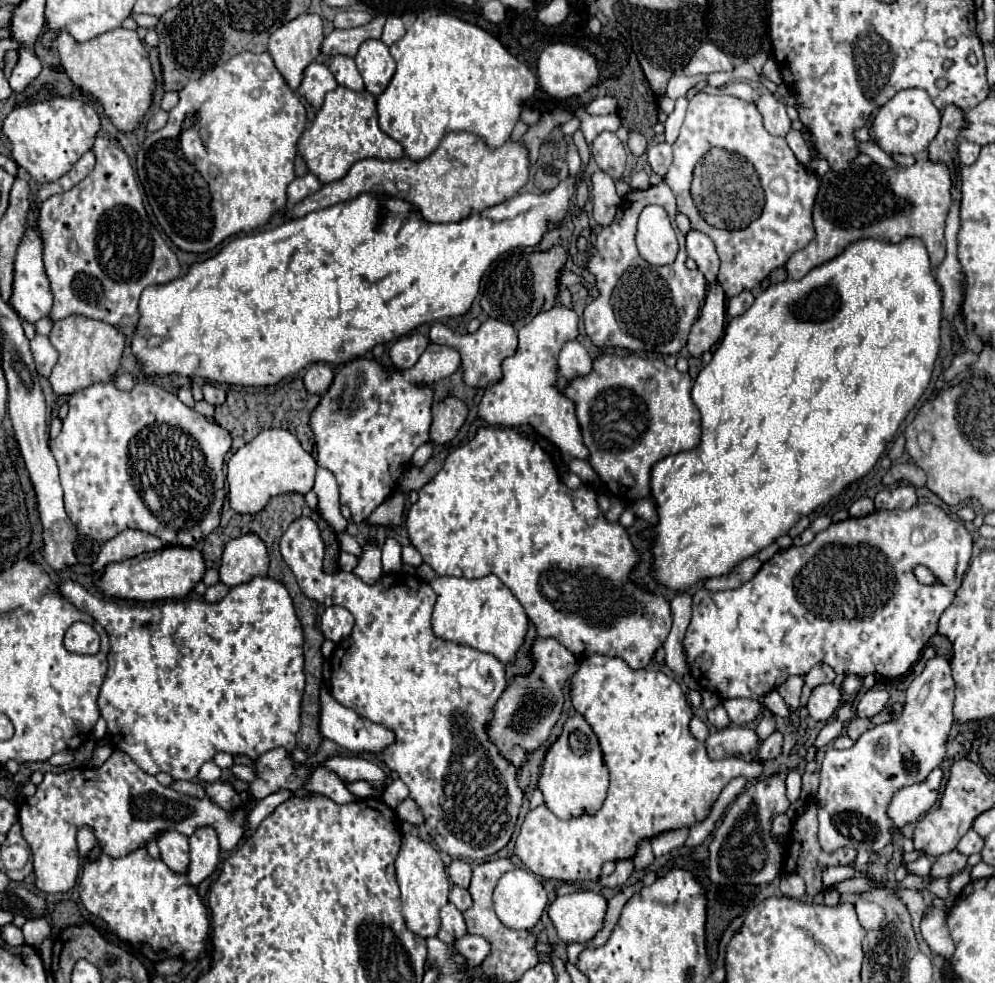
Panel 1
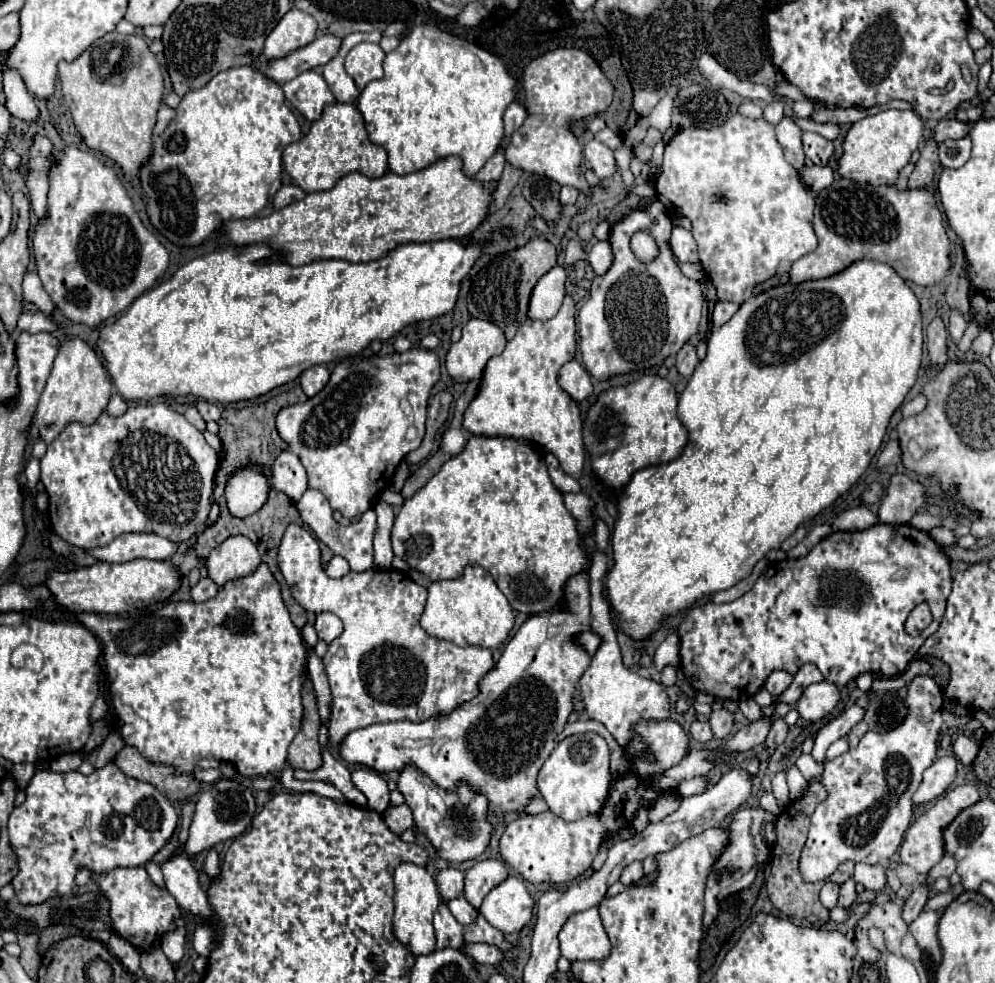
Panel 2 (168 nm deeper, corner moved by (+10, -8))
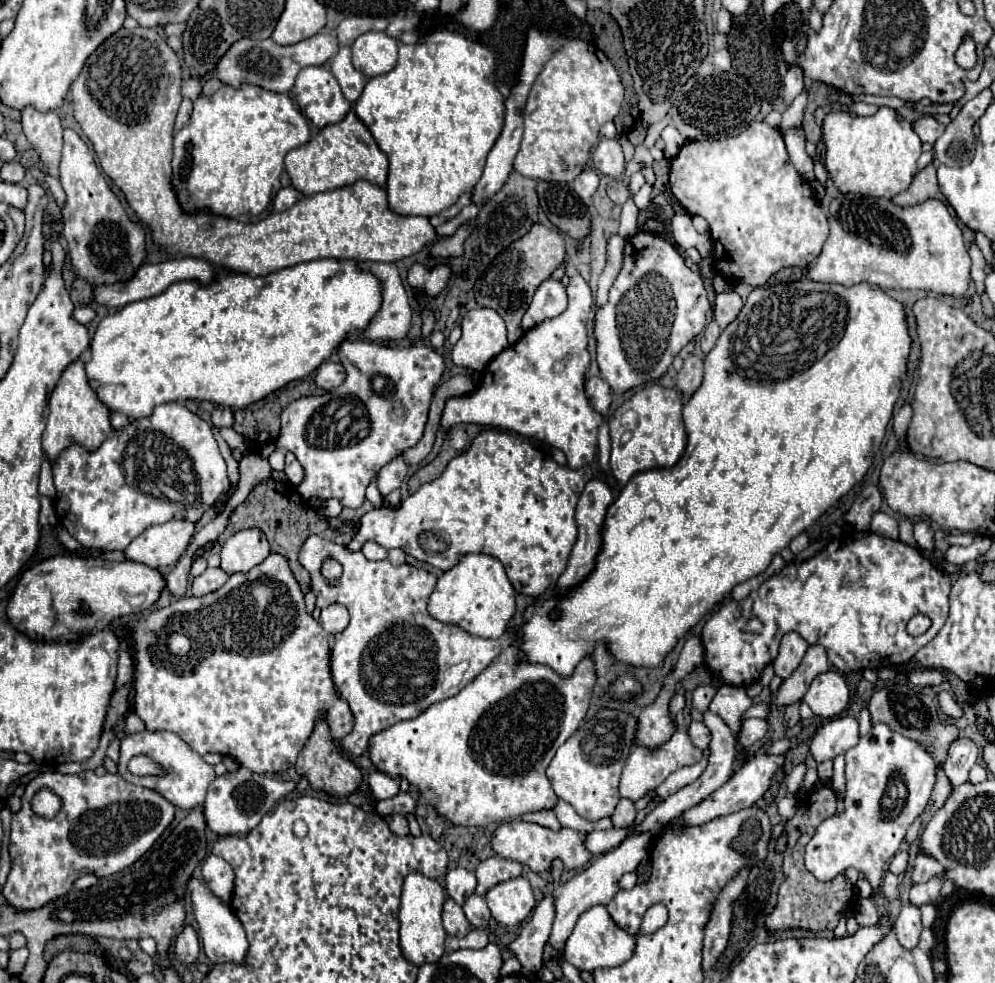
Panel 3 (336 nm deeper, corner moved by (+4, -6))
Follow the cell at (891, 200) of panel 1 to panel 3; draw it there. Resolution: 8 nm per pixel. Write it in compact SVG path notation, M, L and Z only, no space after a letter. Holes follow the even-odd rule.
M839 195L829 207L829 237L819 257L809 265L807 279L821 283L839 283L851 287L869 283L879 289L923 289L949 297L963 297L971 283L971 257L963 233L949 209L939 199L927 199L915 207L897 207L889 199L871 199L861 195Z

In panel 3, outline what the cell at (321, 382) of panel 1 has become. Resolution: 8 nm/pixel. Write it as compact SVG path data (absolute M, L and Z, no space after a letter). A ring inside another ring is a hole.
M325 361L319 365L317 375L315 375L315 383L325 389L331 391L335 387L339 387L345 381L345 367L341 363L335 361Z

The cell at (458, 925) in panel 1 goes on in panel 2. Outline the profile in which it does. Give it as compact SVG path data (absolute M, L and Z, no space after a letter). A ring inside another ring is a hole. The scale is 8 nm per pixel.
M445 903L439 905L433 917L435 925L435 935L437 935L437 949L453 947L459 949L463 945L463 925L457 923L457 919L451 915Z

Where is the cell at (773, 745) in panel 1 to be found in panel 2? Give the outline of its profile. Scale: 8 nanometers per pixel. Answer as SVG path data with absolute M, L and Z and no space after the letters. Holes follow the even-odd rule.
M777 719L777 721L771 725L771 731L769 731L767 739L765 739L765 747L767 747L769 751L773 751L773 749L777 749L777 747L785 741L785 737L787 737L787 725L785 725L783 719Z

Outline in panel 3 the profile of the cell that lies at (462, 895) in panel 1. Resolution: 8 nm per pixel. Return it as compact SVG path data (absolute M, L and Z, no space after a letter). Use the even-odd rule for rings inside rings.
M471 895L465 905L463 905L463 911L469 919L469 923L473 927L479 927L479 929L485 929L491 921L491 913L489 913L489 907L485 903L485 899L481 895Z

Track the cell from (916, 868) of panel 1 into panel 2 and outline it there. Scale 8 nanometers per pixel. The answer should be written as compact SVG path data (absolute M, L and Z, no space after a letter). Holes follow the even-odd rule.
M825 881L821 887L821 903L829 909L829 907L837 905L837 895L839 895L839 883Z

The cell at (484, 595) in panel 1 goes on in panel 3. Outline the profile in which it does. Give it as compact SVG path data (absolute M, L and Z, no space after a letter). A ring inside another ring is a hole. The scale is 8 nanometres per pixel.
M469 553L439 577L427 609L437 621L459 625L471 635L499 639L505 633L509 619L515 615L515 591L501 561L483 553Z

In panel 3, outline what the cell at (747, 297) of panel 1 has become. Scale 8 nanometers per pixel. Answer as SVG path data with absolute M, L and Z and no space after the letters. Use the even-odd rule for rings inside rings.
M735 291L719 293L717 301L715 301L715 319L717 319L719 327L725 329L739 315L741 307L743 307L743 299Z

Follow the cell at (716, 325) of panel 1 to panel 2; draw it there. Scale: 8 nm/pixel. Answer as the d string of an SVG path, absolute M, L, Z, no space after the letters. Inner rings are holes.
M685 343L681 347L681 351L677 353L677 371L683 375L683 377L689 377L693 371L695 371L695 365L697 365L697 353L695 353L695 345L691 343Z

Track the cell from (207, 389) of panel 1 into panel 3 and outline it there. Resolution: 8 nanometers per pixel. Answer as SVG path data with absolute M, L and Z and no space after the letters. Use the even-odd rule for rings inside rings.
M215 407L215 411L211 413L211 421L217 429L233 427L233 409L231 407Z

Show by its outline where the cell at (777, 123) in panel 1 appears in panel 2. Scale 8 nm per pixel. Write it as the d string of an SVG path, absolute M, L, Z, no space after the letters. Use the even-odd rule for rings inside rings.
M777 99L763 109L763 121L771 123L771 125L777 125L783 117L785 117L785 101L783 99Z

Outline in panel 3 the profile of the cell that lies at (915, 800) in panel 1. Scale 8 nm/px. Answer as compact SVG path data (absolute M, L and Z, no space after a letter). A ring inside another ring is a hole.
M963 737L953 741L953 745L949 747L949 755L943 763L943 769L951 779L953 787L959 787L961 783L967 781L969 771L977 763L977 759L979 759L979 749L971 739Z

